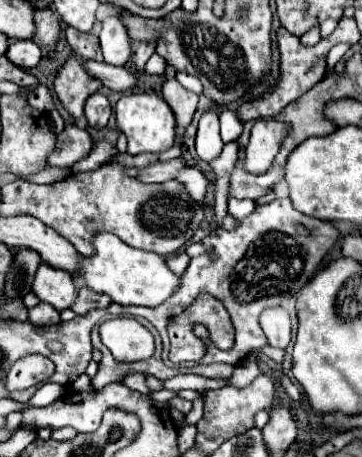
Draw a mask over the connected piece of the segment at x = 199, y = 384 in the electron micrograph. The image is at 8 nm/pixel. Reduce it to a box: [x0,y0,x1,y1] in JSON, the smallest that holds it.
[163,375,227,391]

